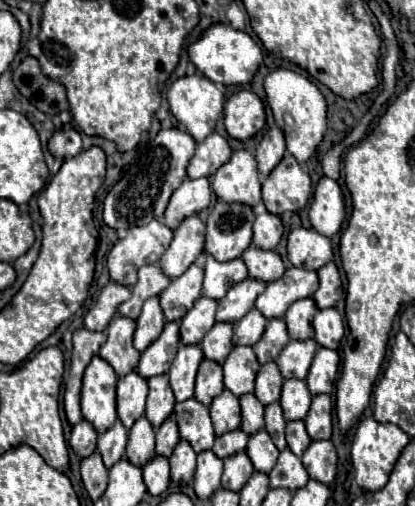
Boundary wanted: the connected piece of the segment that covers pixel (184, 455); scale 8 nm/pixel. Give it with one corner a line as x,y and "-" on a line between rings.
181,440
177,444
177,448
173,450
173,456
169,458
173,484
177,484
177,486
191,484
193,474
195,474
195,458
197,458
197,454
193,452
193,448
185,440

